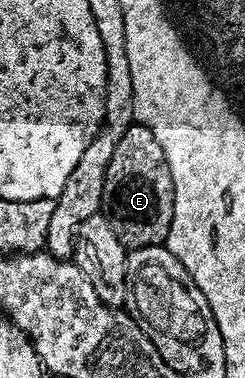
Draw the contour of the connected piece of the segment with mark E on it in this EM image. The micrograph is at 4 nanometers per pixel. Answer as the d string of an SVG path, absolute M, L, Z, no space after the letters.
M134 122L117 138L105 178L107 218L115 237L126 249L159 247L165 242L175 213L171 169L155 133L144 123Z

